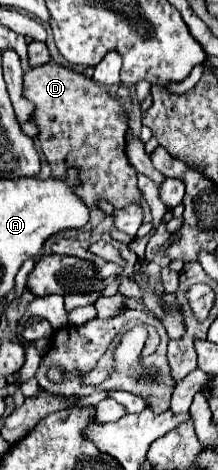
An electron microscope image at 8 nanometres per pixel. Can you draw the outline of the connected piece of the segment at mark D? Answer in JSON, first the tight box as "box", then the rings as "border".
{"box":[24,61,142,211],"border":[[[54,61],[24,73],[24,97],[34,103],[30,121],[38,127],[38,141],[54,177],[62,179],[68,167],[78,167],[82,187],[78,187],[76,193],[90,209],[100,211],[100,199],[112,203],[114,209],[142,203],[142,193],[136,187],[136,171],[126,159],[128,123],[118,117],[122,107],[116,99],[82,73],[66,69]]]}

